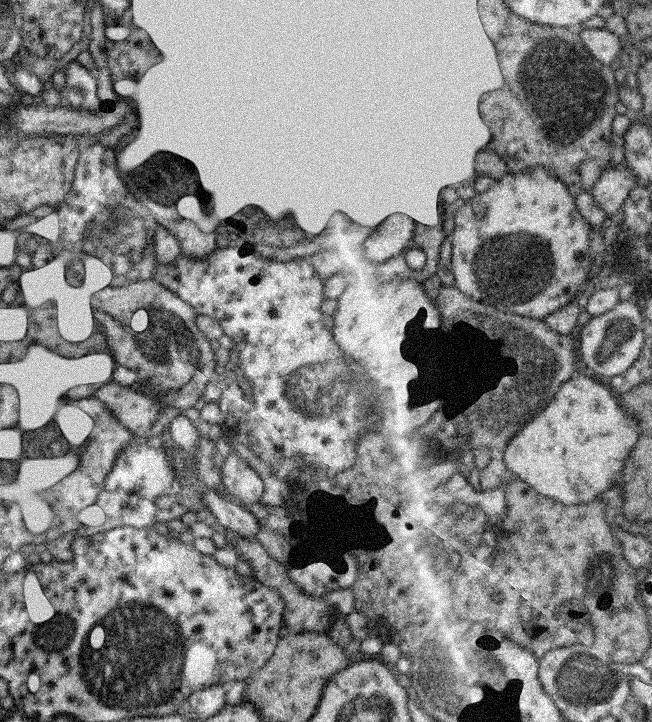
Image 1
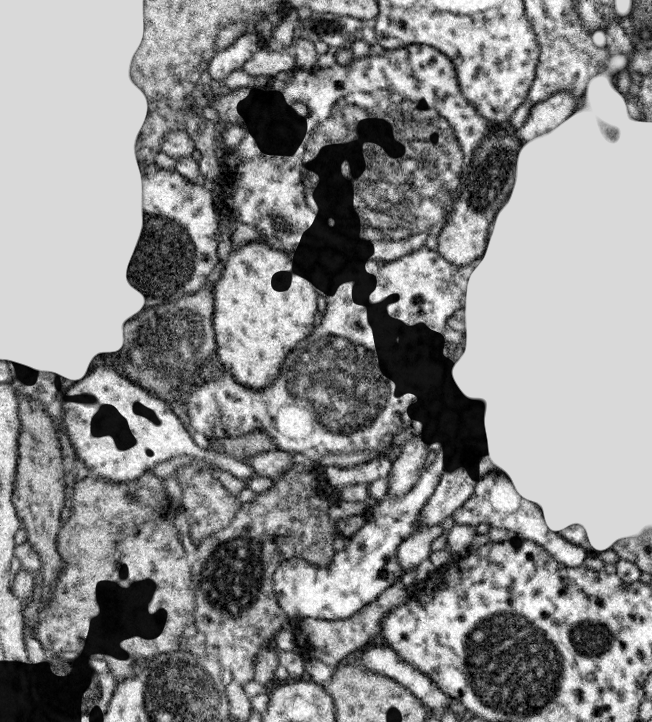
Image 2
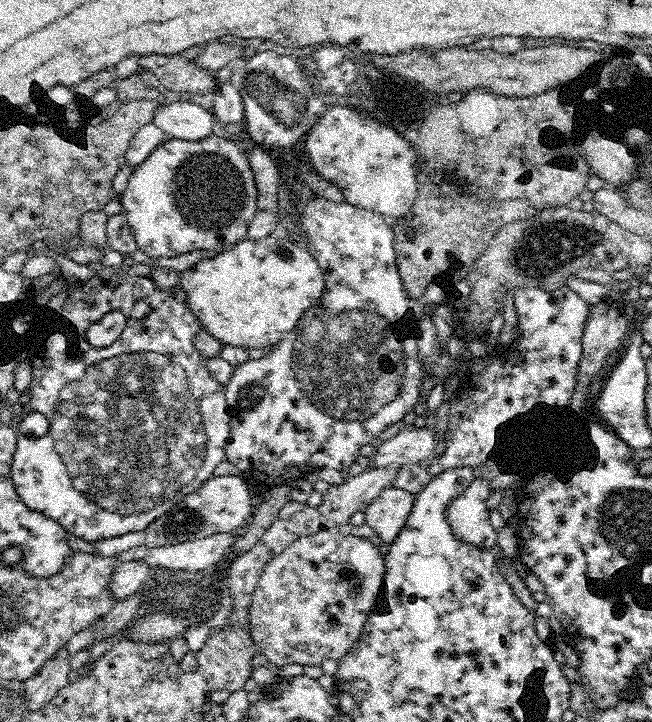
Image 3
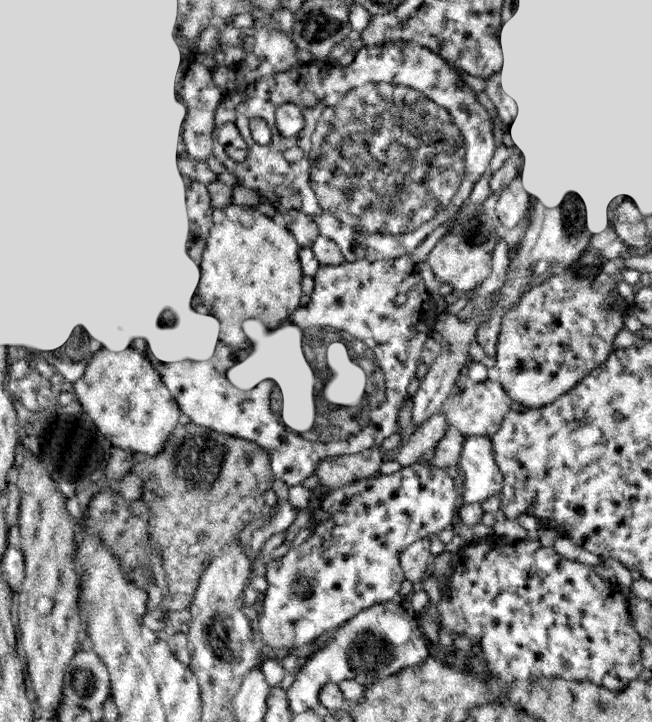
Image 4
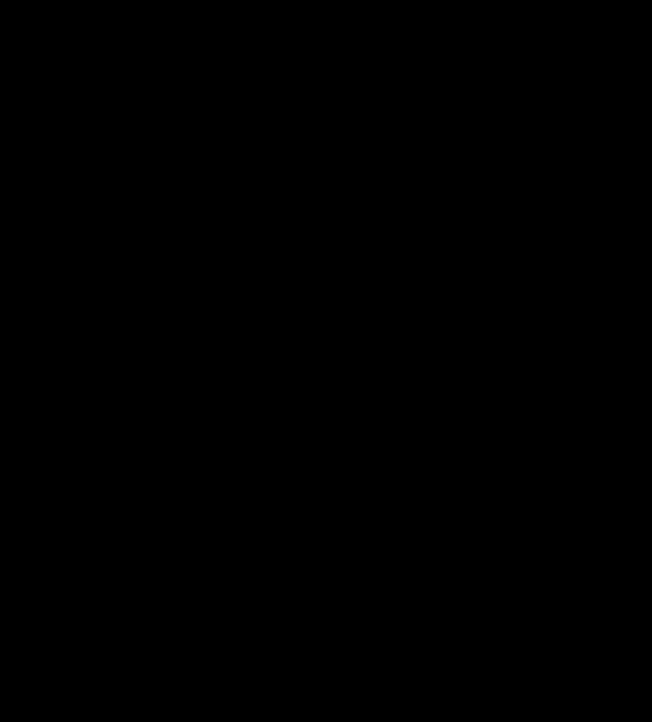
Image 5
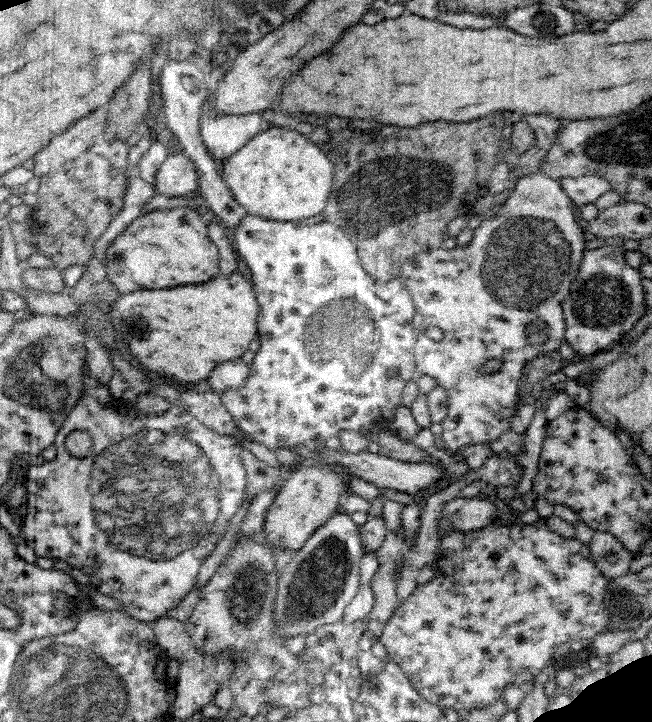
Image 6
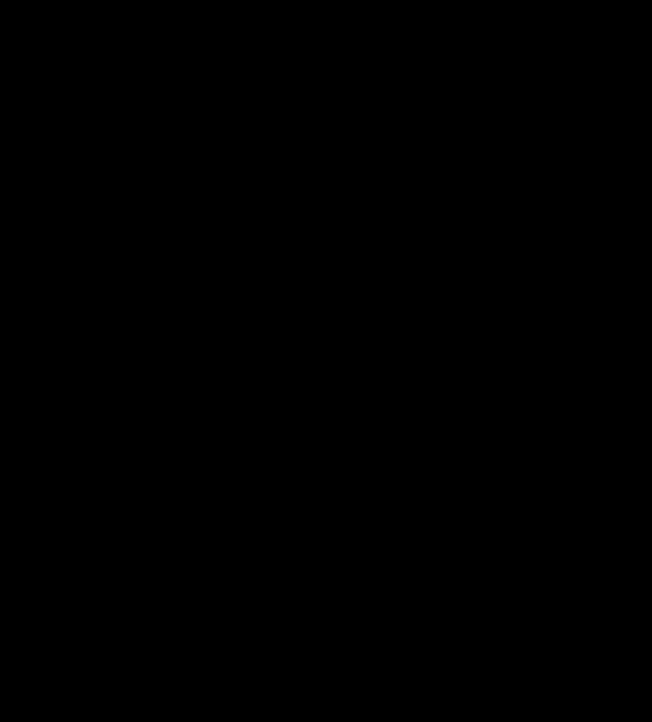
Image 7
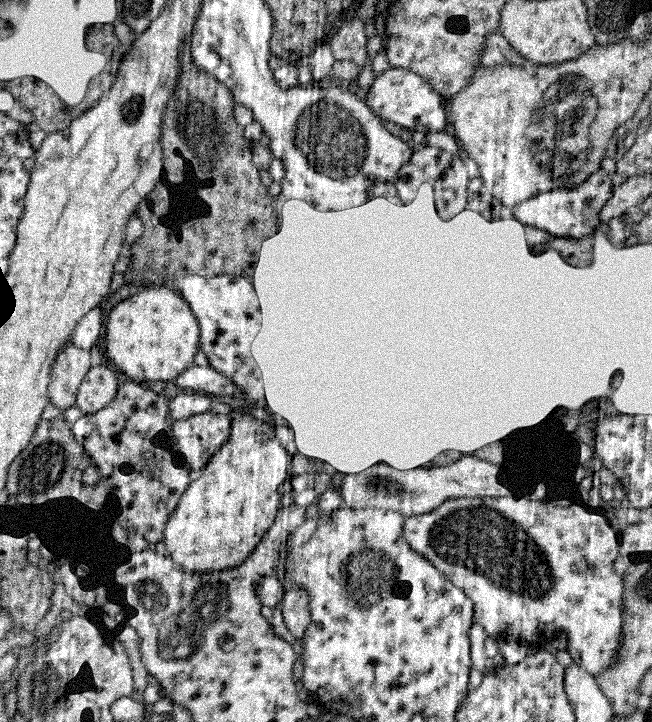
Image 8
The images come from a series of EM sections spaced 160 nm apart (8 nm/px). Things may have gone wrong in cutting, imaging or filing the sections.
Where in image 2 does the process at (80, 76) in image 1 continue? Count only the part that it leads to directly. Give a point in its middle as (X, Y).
(548, 121)

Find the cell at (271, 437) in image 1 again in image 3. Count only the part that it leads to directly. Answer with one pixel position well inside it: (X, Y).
(351, 367)

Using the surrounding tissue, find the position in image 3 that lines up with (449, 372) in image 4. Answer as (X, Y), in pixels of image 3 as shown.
(344, 483)

